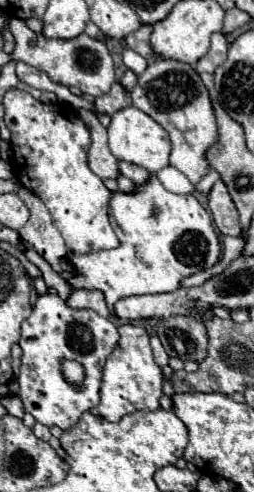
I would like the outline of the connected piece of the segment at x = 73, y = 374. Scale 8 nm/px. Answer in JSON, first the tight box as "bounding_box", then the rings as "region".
{"bounding_box":[62,361,84,383],"region":[[[66,361],[62,365],[62,371],[64,371],[64,377],[70,381],[70,383],[80,383],[84,379],[84,369],[76,363],[76,361]]]}

